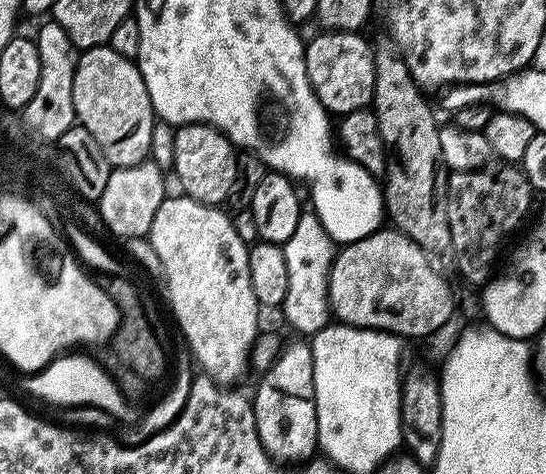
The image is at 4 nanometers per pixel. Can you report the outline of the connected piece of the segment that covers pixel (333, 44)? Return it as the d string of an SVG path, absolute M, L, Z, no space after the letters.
M320 31L313 41L304 46L304 58L308 78L318 99L332 115L353 113L371 106L374 95L374 55L373 46L359 32Z

